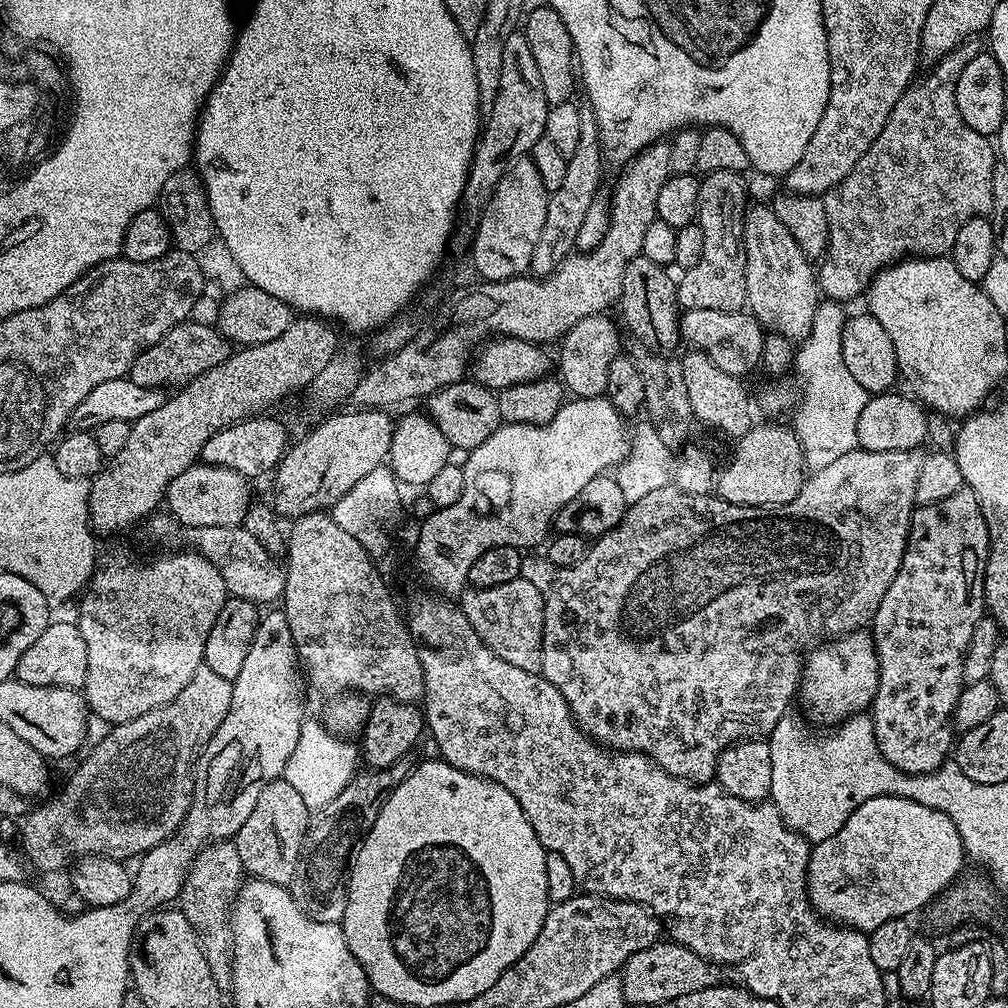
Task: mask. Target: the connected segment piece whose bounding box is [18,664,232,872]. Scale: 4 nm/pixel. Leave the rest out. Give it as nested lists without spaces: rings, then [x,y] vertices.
[[[200,664],[186,690],[182,690],[174,702],[166,702],[166,706],[142,714],[142,718],[113,724],[110,734],[106,734],[102,742],[91,745],[83,753],[84,761],[77,766],[76,773],[69,778],[60,796],[41,808],[33,807],[23,817],[18,840],[24,843],[29,862],[40,872],[67,869],[82,856],[108,856],[112,860],[128,862],[131,856],[139,858],[164,840],[169,840],[190,810],[194,769],[204,747],[210,738],[214,738],[218,726],[222,726],[222,718],[226,718],[231,701],[232,681],[214,674],[210,666]]]

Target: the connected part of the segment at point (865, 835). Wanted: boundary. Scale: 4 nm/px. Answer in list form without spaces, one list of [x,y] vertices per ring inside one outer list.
[[[875,796],[870,798],[870,802],[862,802],[862,806],[842,822],[842,830],[838,830],[838,834],[830,834],[830,838],[812,844],[811,850],[808,897],[812,909],[829,922],[842,924],[845,928],[857,928],[865,934],[878,930],[882,922],[902,920],[911,917],[911,912],[919,908],[920,911],[927,909],[965,871],[966,853],[958,826],[954,826],[942,810],[922,806],[922,802],[914,802],[905,796]]]

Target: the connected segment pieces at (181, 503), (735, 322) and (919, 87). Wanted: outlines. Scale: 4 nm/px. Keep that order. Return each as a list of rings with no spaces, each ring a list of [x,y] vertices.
[[[197,462],[182,470],[182,474],[178,474],[174,482],[170,482],[166,508],[172,519],[186,528],[202,526],[234,528],[243,525],[248,505],[254,500],[248,484],[250,484],[249,477],[238,474],[238,470]]]
[[[687,309],[680,317],[681,341],[697,352],[704,352],[718,370],[726,370],[731,376],[747,377],[747,372],[761,367],[762,342],[765,329],[756,317],[747,311],[727,312],[726,310]]]
[[[976,38],[964,41],[959,48],[935,61],[929,76],[921,75],[909,84],[870,150],[862,154],[854,170],[846,174],[837,188],[823,193],[828,248],[819,261],[820,268],[818,264],[818,288],[827,299],[847,302],[855,296],[863,297],[872,279],[897,260],[948,256],[954,246],[954,238],[958,238],[958,230],[962,230],[970,218],[991,217],[994,206],[992,179],[998,152],[989,137],[978,134],[978,130],[970,130],[970,126],[962,122],[956,101],[958,74],[962,74],[970,58],[982,51],[980,42]]]

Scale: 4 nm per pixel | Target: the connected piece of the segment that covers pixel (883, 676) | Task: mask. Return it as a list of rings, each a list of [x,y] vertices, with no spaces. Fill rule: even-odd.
[[[966,486],[958,489],[957,492],[951,492],[946,498],[942,498],[936,504],[925,504],[917,507],[912,513],[912,525],[908,535],[908,545],[906,554],[902,558],[902,566],[890,582],[890,590],[886,590],[886,598],[878,606],[870,625],[870,635],[876,644],[876,653],[878,654],[878,690],[872,699],[870,715],[872,725],[874,726],[874,738],[881,754],[898,770],[907,772],[909,776],[926,774],[927,772],[937,772],[941,766],[949,759],[950,753],[954,748],[954,721],[952,715],[958,706],[960,692],[964,688],[964,655],[970,646],[970,638],[974,638],[974,626],[986,615],[986,605],[984,602],[984,571],[988,565],[988,527],[986,518],[982,518],[982,510],[978,506],[978,498]]]

